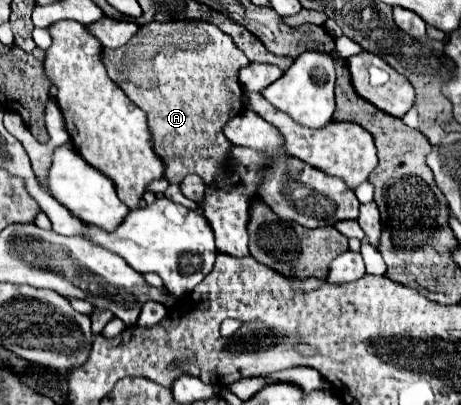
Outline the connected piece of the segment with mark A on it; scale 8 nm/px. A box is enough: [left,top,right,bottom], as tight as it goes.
[104,21,248,183]

